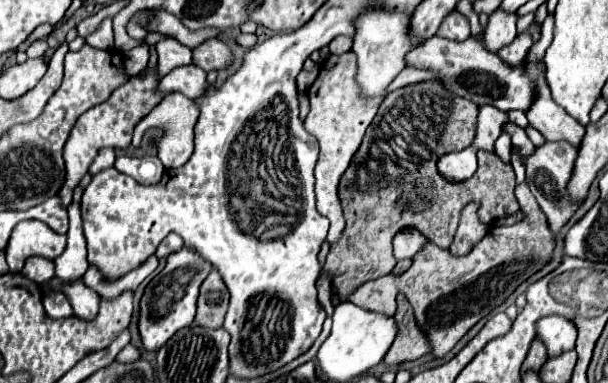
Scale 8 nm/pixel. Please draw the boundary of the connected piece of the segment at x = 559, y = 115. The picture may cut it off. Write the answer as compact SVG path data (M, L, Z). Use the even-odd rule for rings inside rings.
M525 66L527 74L537 84L537 98L527 112L529 124L539 130L549 142L573 142L573 146L581 146L581 138L585 136L585 126L573 120L561 106L557 106L549 94L549 86L543 74L543 66Z

